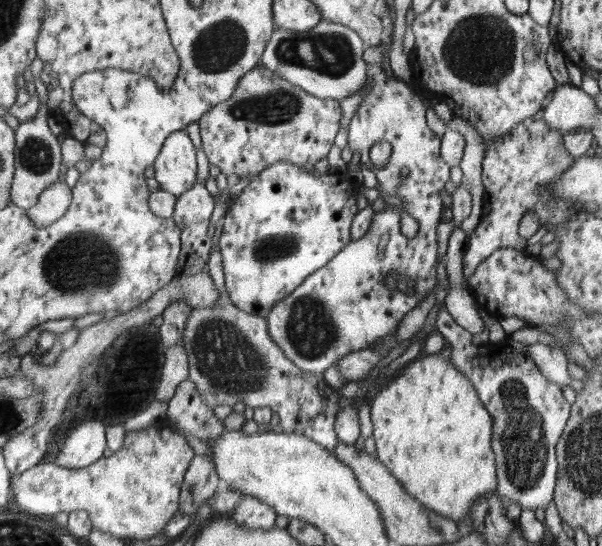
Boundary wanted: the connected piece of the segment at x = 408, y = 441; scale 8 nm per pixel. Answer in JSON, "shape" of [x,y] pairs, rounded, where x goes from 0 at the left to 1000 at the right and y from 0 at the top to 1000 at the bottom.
{"shape":[[[731,647],[701,652],[701,656],[688,658],[676,665],[663,683],[651,690],[651,696],[641,711],[621,725],[621,733],[615,738],[616,767],[621,777],[621,806],[628,828],[628,844],[646,855],[648,864],[666,883],[671,894],[691,910],[708,930],[719,932],[721,938],[731,941],[731,945],[746,947],[748,952],[762,954],[777,949],[781,941],[781,930],[794,919],[794,916],[807,916],[807,908],[817,908],[826,905],[824,890],[827,881],[824,879],[824,839],[821,826],[816,819],[817,802],[817,766],[807,753],[807,747],[797,738],[792,727],[791,711],[787,703],[774,692],[774,685],[767,685],[754,667],[751,656],[738,656]]]}

